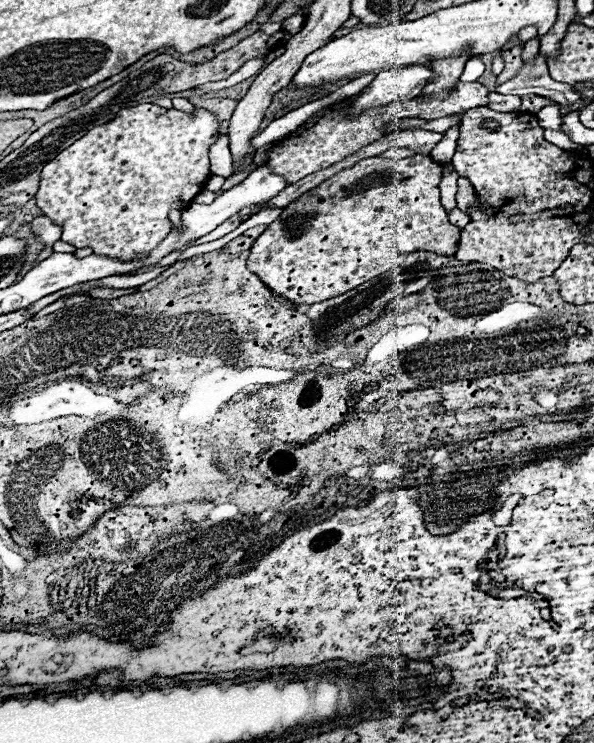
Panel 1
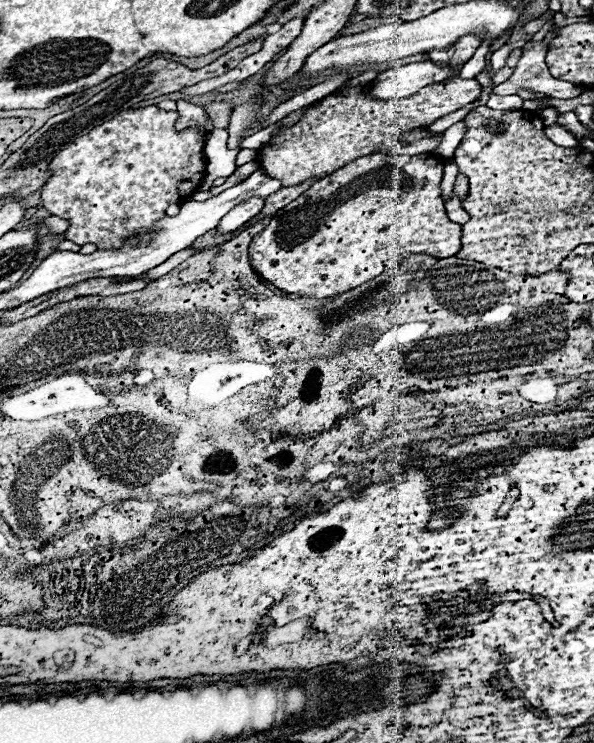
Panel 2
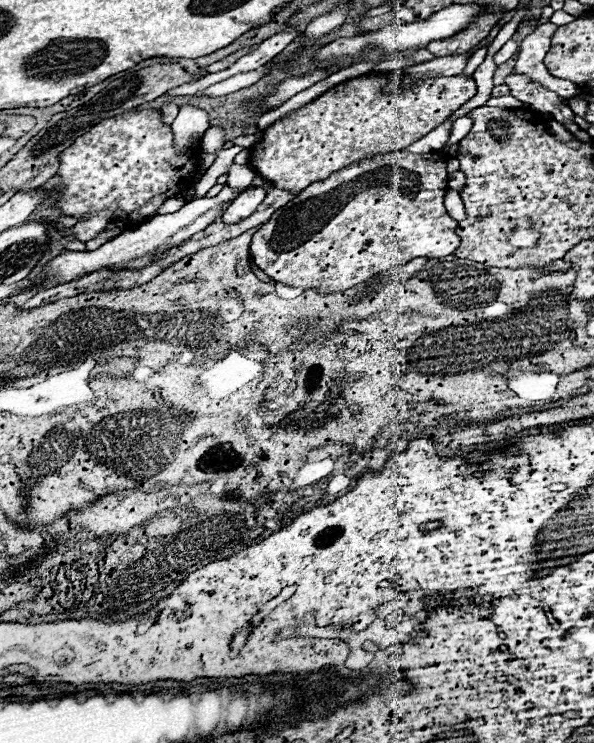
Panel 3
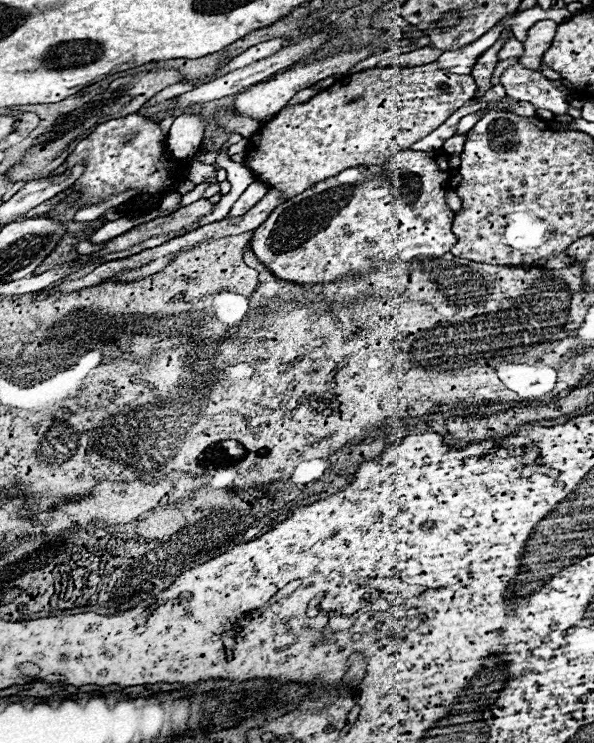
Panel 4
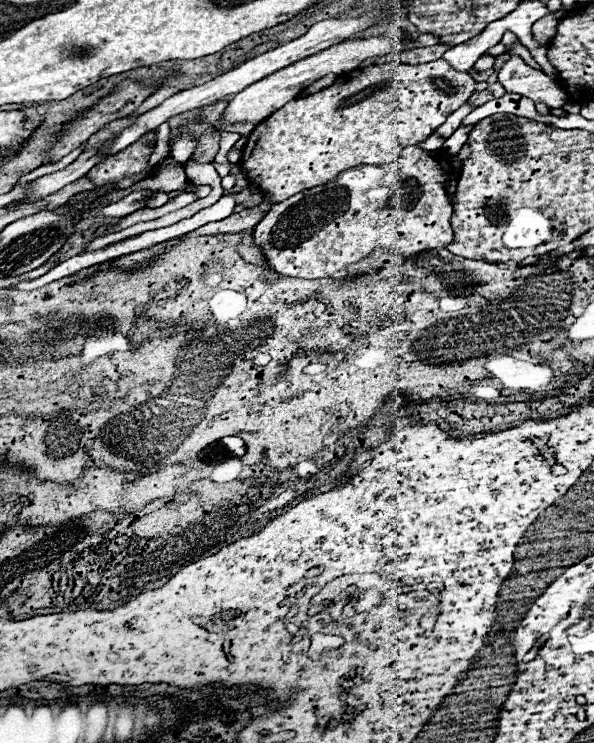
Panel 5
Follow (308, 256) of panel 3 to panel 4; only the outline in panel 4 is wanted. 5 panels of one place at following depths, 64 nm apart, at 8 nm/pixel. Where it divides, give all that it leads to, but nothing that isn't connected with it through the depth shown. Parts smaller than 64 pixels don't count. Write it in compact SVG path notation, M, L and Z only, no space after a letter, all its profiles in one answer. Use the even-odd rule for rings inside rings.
M400 150L384 164L354 166L340 174L314 184L302 194L280 204L266 222L262 222L252 236L250 248L256 258L278 280L296 284L330 284L348 274L366 276L376 264L398 260L410 262L420 256L438 258L452 250L456 236L452 234L454 212L446 206L446 180L450 178L448 158L442 152L414 152Z

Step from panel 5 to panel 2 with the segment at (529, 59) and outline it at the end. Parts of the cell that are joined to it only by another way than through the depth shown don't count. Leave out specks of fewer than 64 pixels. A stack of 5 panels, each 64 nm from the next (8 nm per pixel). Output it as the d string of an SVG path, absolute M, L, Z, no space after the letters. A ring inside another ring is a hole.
M505 44L499 50L493 52L490 58L493 70L499 70L505 66L506 60L512 50L513 48L511 46Z

